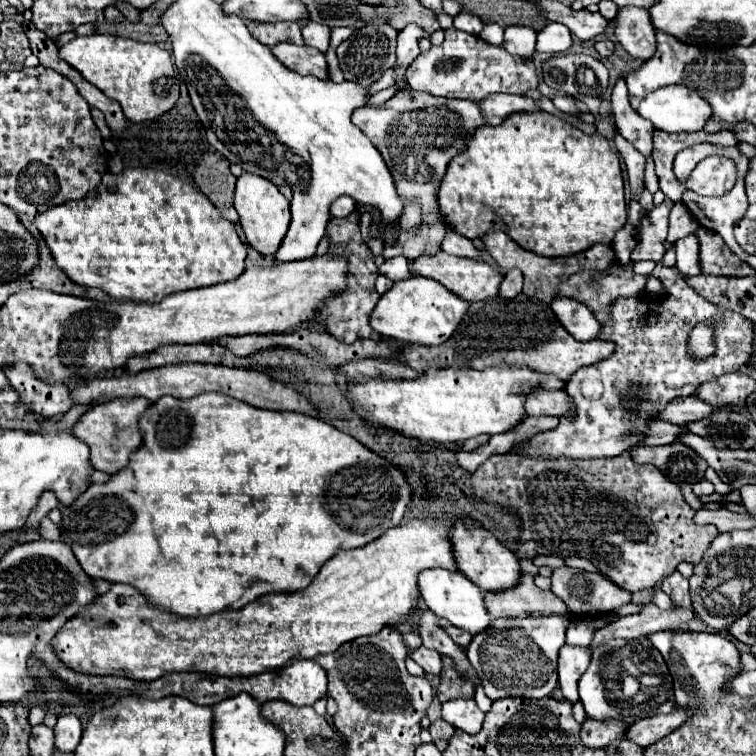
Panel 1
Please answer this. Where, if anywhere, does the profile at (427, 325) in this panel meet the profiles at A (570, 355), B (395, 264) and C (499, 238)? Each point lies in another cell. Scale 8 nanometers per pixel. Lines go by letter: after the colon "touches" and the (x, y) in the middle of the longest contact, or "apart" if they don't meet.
A: touches (445, 340)
B: touches (402, 279)
C: apart

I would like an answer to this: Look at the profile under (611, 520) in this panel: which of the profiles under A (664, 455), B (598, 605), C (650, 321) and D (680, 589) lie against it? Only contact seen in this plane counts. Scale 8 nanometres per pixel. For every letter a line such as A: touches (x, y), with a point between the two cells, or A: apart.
A: touches (654, 466)
B: touches (616, 584)
C: touches (567, 458)
D: touches (666, 576)

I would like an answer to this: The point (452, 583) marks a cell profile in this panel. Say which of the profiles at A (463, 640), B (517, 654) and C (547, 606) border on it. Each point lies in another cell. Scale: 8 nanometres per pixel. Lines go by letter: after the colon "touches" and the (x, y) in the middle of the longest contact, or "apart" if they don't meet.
A: touches (455, 626)
B: touches (484, 630)
C: touches (486, 606)

